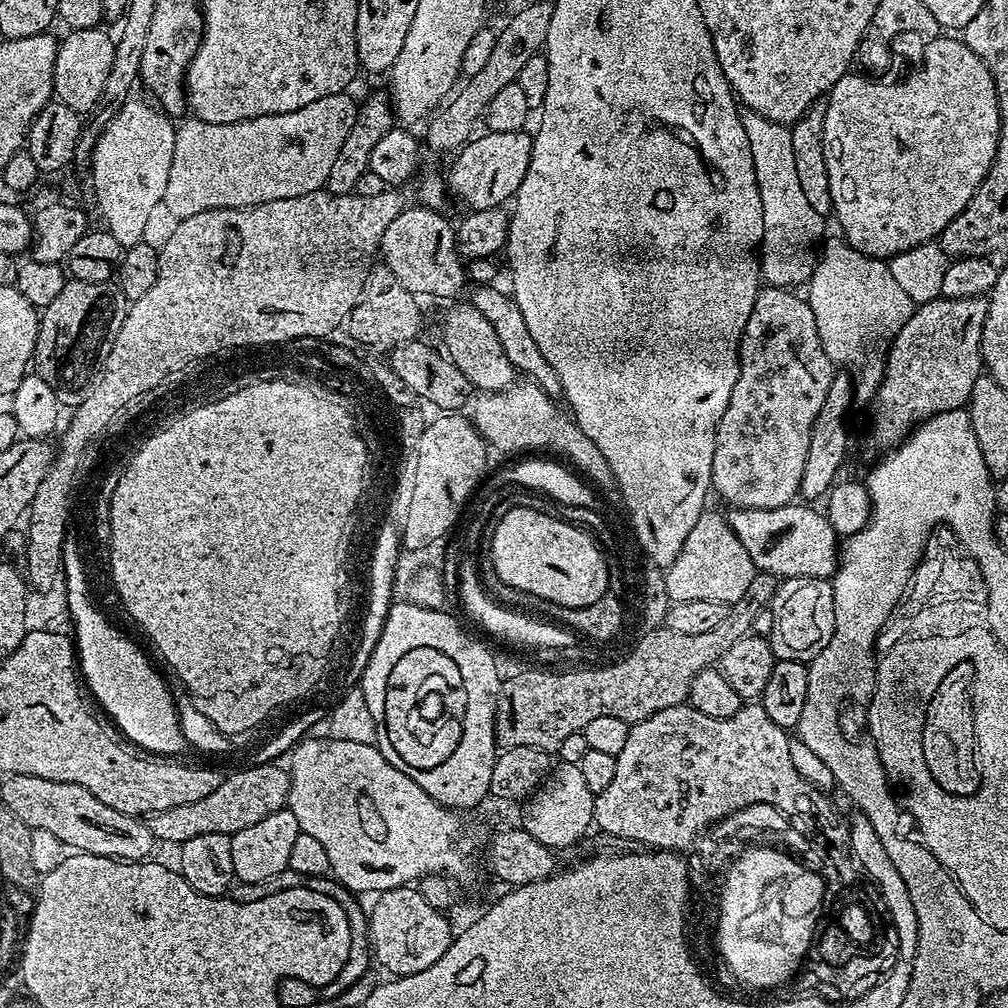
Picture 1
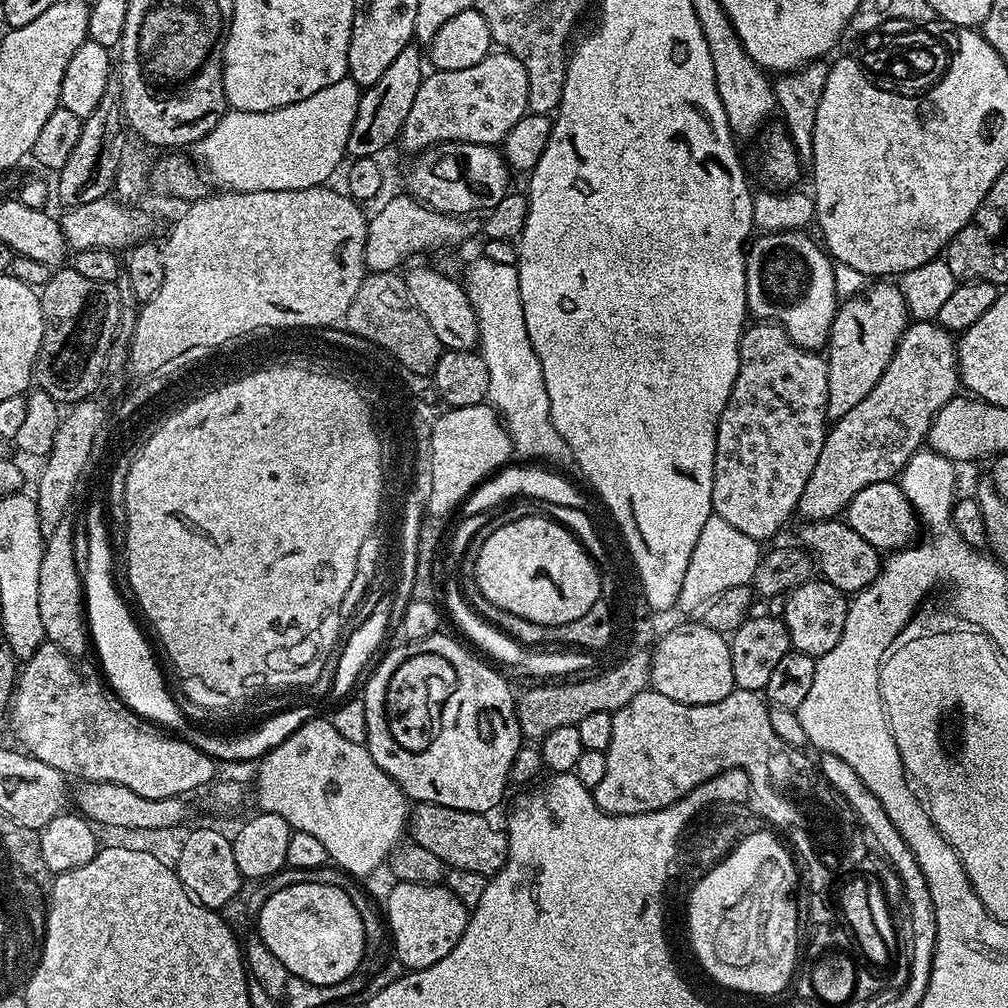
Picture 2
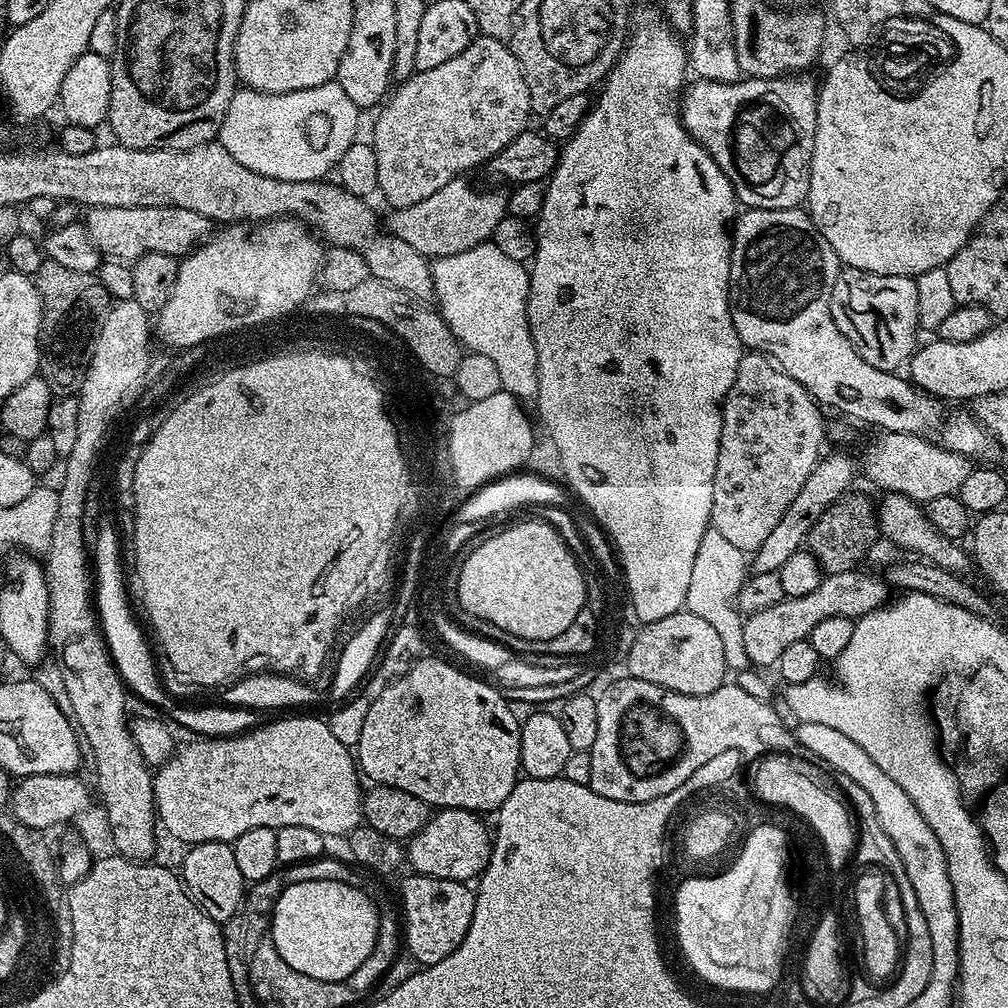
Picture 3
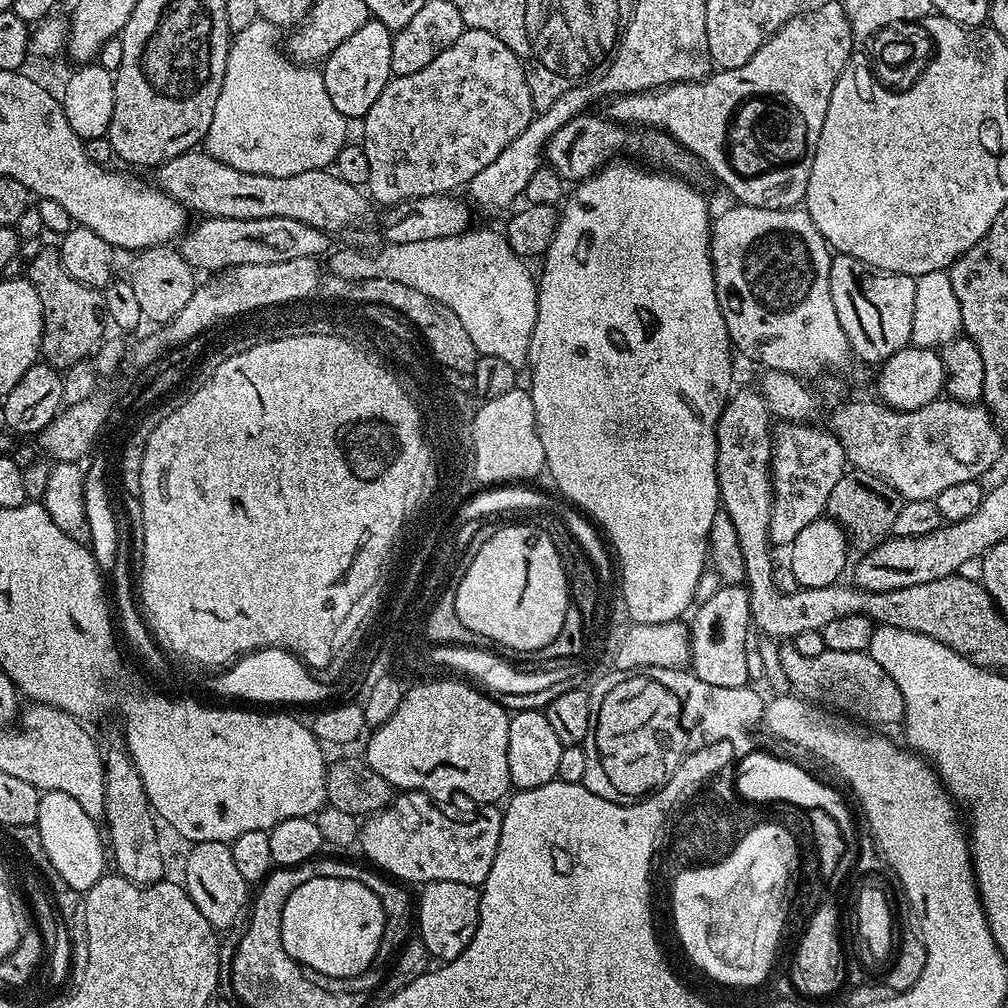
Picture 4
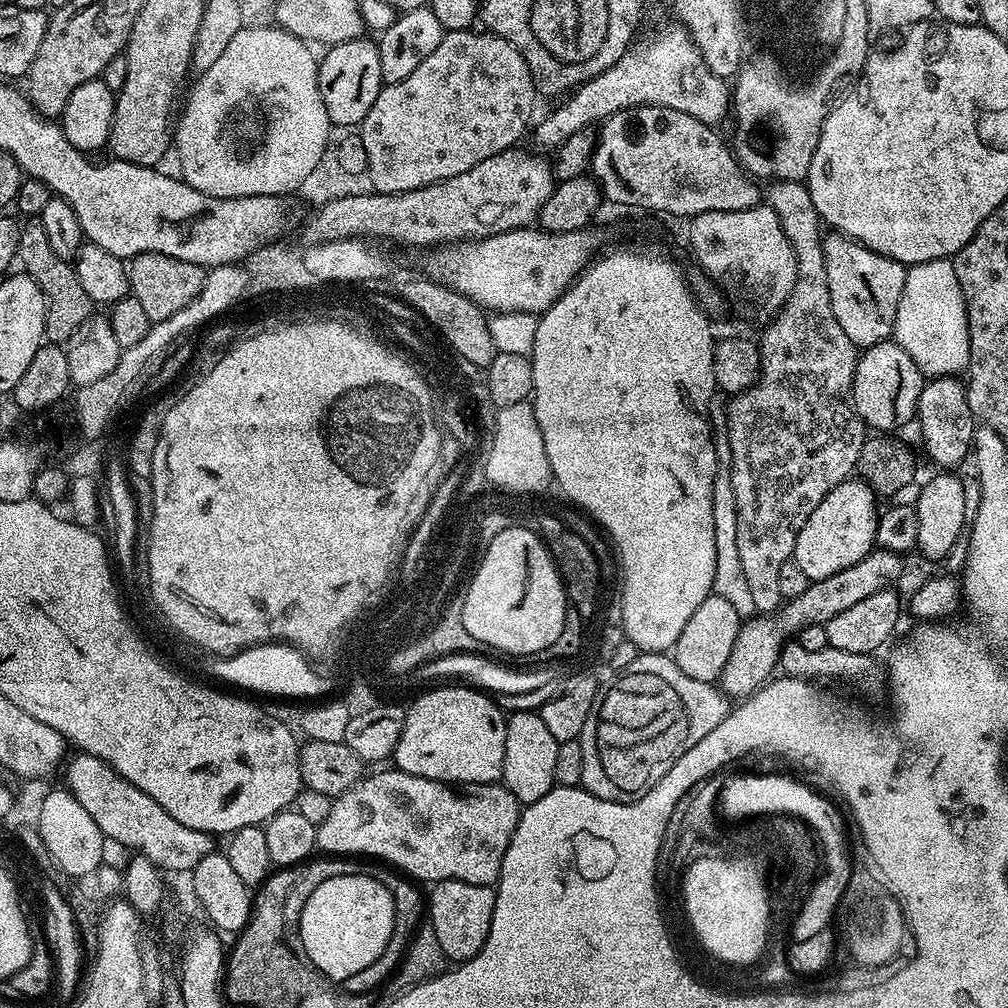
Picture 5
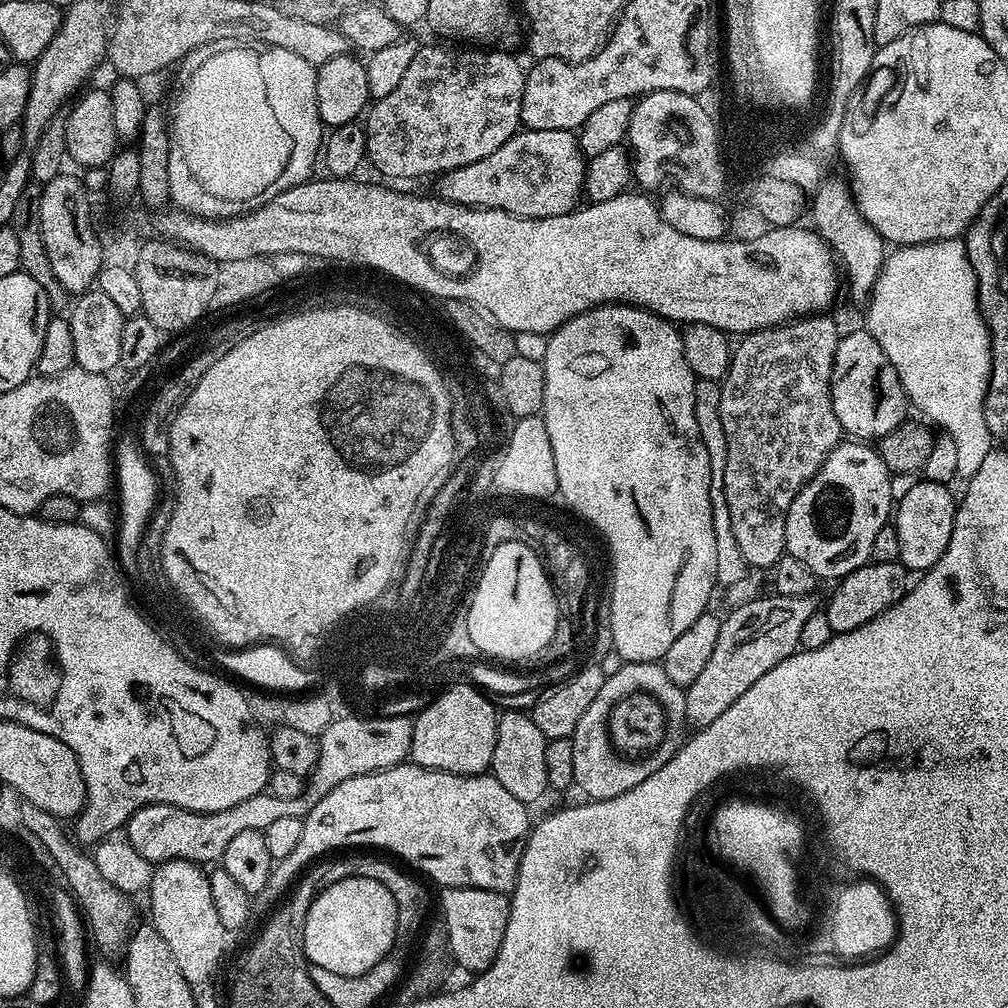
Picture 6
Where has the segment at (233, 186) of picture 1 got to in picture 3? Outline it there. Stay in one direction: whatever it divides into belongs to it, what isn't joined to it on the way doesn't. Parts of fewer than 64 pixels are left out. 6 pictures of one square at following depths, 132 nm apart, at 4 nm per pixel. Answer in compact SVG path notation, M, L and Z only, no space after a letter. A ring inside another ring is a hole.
M335 82L286 94L255 92L250 87L240 86L234 98L230 98L230 110L226 110L226 122L222 122L218 143L226 146L246 170L254 170L254 174L266 174L266 178L278 178L282 182L324 180L327 172L329 175L335 169L338 157L357 143L360 116L360 107ZM320 108L344 108L340 116L340 133L331 132L324 125L324 112ZM272 151L280 155L276 164L284 168L284 172L272 168Z

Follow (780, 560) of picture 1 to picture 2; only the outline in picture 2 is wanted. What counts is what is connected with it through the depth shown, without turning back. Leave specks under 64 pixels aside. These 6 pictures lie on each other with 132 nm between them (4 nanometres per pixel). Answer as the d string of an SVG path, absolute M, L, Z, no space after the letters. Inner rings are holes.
M813 520L802 524L799 543L813 556L821 577L845 595L860 592L877 577L882 567L879 549L866 542L842 520Z

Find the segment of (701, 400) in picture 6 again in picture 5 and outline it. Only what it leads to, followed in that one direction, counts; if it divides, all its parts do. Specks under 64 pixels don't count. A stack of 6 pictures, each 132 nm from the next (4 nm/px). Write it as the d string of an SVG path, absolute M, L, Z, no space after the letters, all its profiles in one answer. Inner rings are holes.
M721 391L712 395L708 421L712 423L714 454L716 455L716 473L714 474L714 582L712 591L718 598L726 598L742 618L757 615L753 596L742 570L741 556L737 547L737 507L735 505L733 483L731 482L731 450L727 440L727 408L729 397Z

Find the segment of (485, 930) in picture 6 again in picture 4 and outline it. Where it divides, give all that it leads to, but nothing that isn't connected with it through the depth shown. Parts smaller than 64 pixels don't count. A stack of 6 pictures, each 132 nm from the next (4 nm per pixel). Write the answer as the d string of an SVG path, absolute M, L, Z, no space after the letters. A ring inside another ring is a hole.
M433 880L432 883L423 885L419 891L418 937L425 943L430 956L437 961L447 962L458 958L458 954L470 946L474 930L478 930L480 892L470 884L441 880Z

